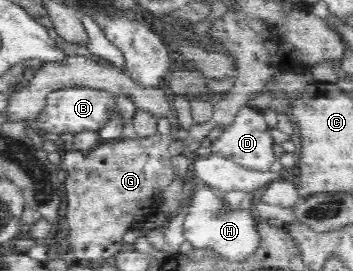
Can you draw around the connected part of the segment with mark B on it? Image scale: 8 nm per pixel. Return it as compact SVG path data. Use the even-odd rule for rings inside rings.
M62 87L47 94L45 108L34 118L43 132L62 134L64 132L78 133L83 130L98 131L105 127L105 122L116 112L119 112L118 95L105 90L90 87Z

